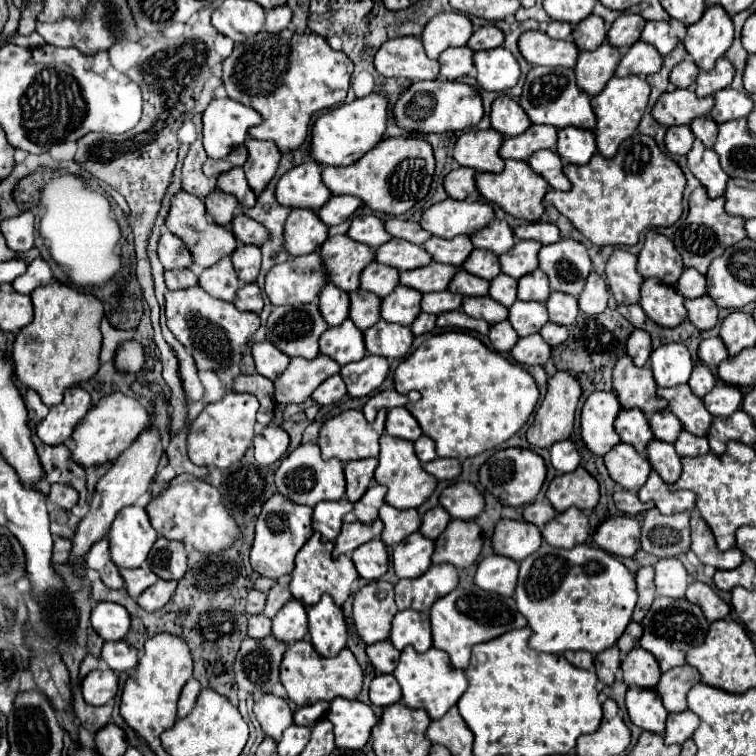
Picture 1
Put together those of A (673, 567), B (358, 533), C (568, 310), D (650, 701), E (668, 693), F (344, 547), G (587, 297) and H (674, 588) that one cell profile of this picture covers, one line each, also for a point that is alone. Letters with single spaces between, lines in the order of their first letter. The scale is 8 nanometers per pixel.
A H
B F
C
D
E
G

